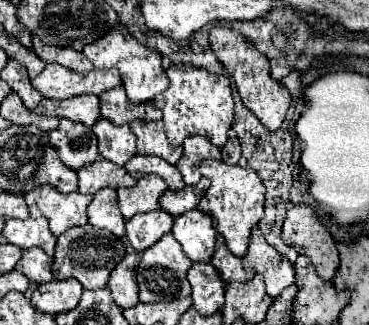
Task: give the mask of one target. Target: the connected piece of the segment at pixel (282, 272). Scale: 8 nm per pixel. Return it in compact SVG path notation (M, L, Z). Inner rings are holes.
M254 226L252 230L248 252L242 258L242 264L246 266L246 270L254 270L264 278L266 294L270 298L278 298L278 294L294 282L292 264L284 256L280 256L272 246L266 244L258 226Z

